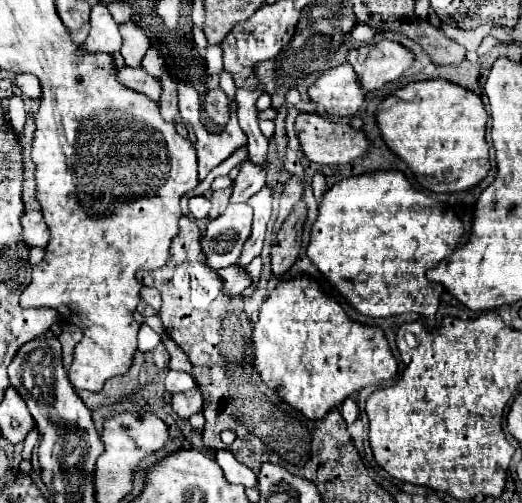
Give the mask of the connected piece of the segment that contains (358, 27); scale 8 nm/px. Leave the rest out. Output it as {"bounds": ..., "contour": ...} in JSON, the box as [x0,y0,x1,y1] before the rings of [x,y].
{"bounds":[345,24,375,42],"contour":[[[355,24],[355,26],[351,28],[351,32],[345,34],[345,42],[349,42],[349,40],[367,42],[367,40],[373,38],[373,34],[375,34],[375,30],[373,30],[371,26],[367,26],[367,24]]]}

